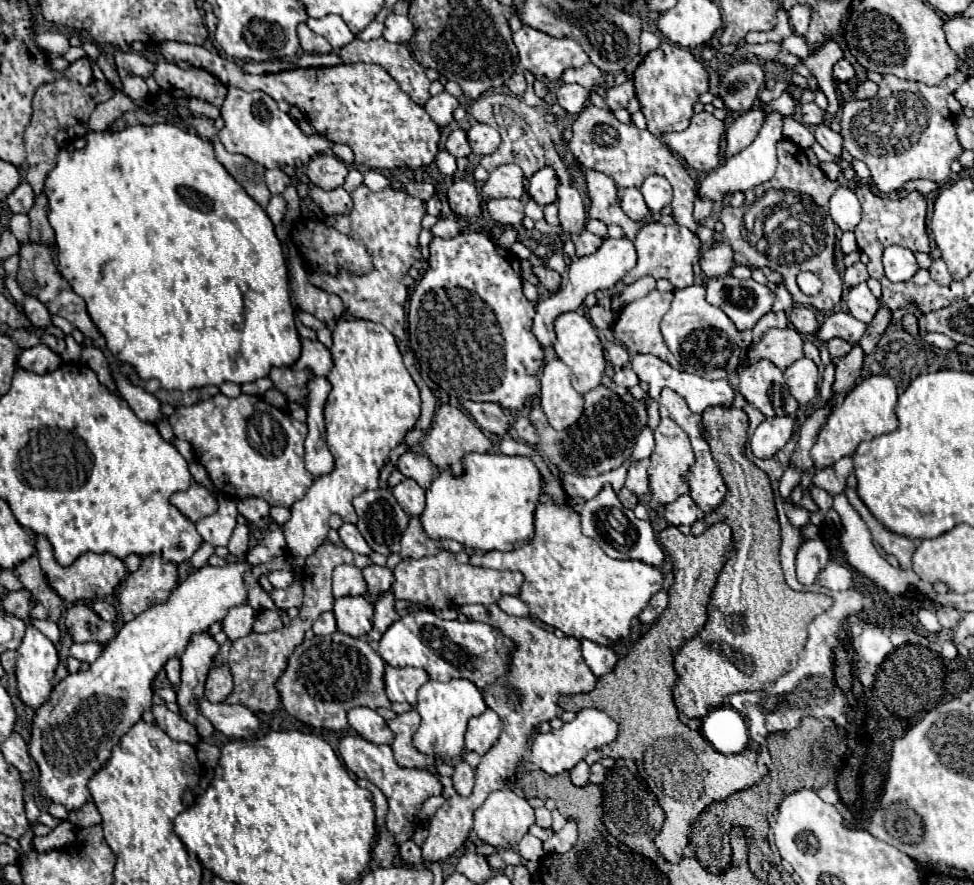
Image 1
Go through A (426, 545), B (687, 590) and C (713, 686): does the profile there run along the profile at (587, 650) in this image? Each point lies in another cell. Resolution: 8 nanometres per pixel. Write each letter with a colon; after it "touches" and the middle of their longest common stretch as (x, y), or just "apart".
A: apart
B: touches (611, 670)
C: apart

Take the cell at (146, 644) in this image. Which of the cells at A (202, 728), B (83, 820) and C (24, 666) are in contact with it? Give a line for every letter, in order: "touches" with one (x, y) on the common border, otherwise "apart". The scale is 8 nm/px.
A: touches (190, 641)
B: touches (81, 806)
C: touches (46, 699)

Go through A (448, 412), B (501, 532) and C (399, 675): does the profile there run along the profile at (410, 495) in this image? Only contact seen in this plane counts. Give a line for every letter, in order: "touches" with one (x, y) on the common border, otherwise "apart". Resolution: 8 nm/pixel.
A: apart
B: touches (425, 503)
C: apart

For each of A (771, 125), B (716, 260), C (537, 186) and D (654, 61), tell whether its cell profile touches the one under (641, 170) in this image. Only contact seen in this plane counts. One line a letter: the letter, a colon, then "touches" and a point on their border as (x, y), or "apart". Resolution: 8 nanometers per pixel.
A: touches (697, 188)
B: apart
C: apart
D: touches (652, 132)

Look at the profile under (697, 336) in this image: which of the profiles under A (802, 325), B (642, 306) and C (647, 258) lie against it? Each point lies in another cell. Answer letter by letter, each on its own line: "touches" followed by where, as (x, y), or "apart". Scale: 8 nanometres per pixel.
A: apart
B: touches (661, 332)
C: touches (686, 287)

